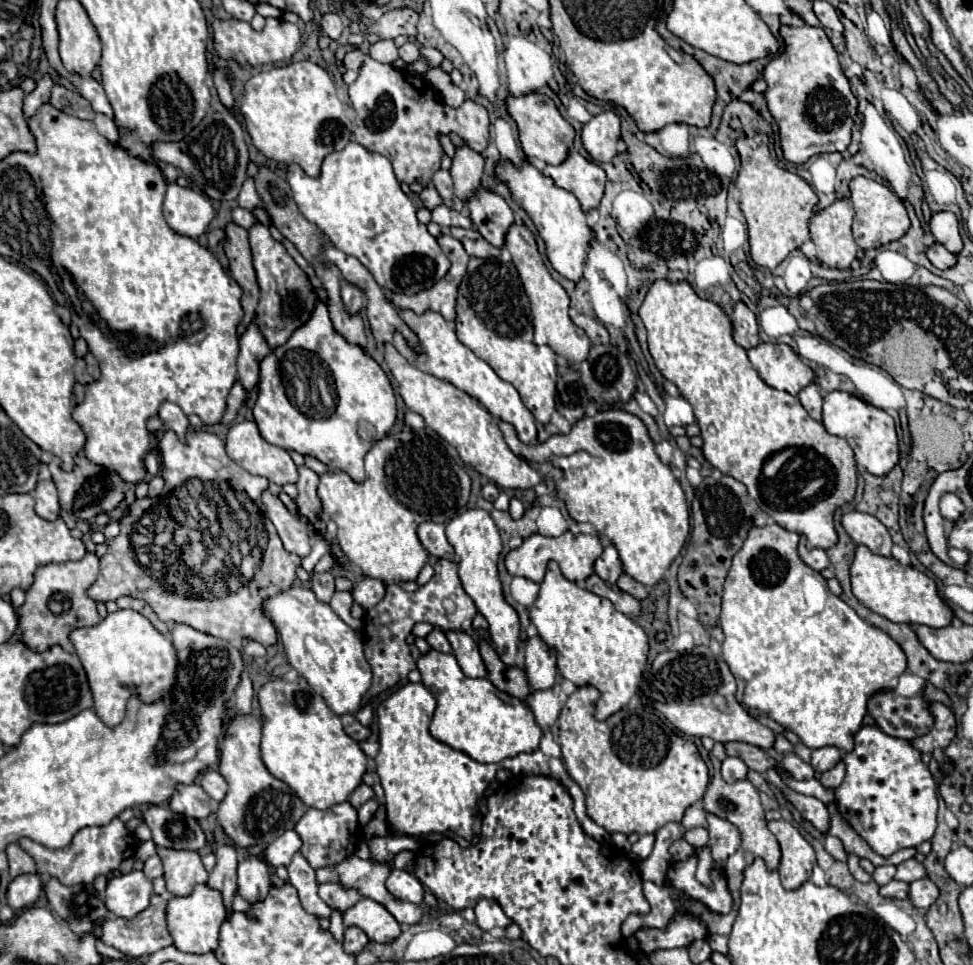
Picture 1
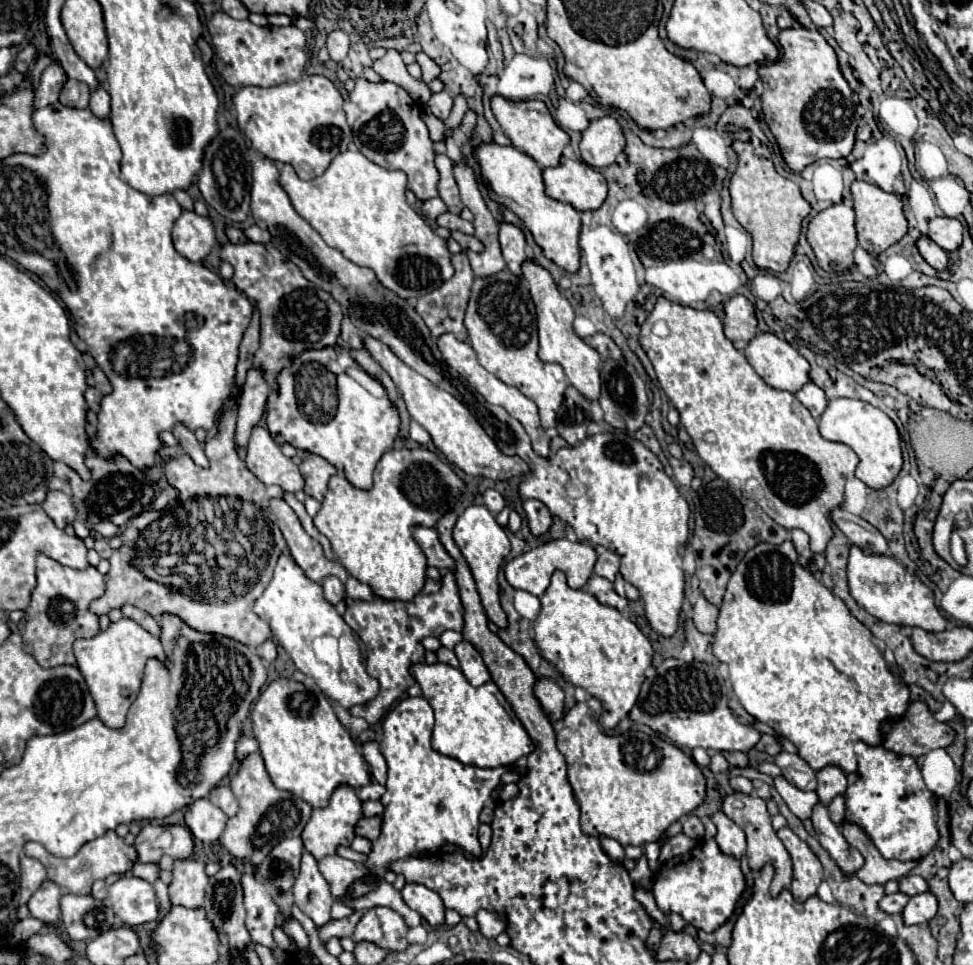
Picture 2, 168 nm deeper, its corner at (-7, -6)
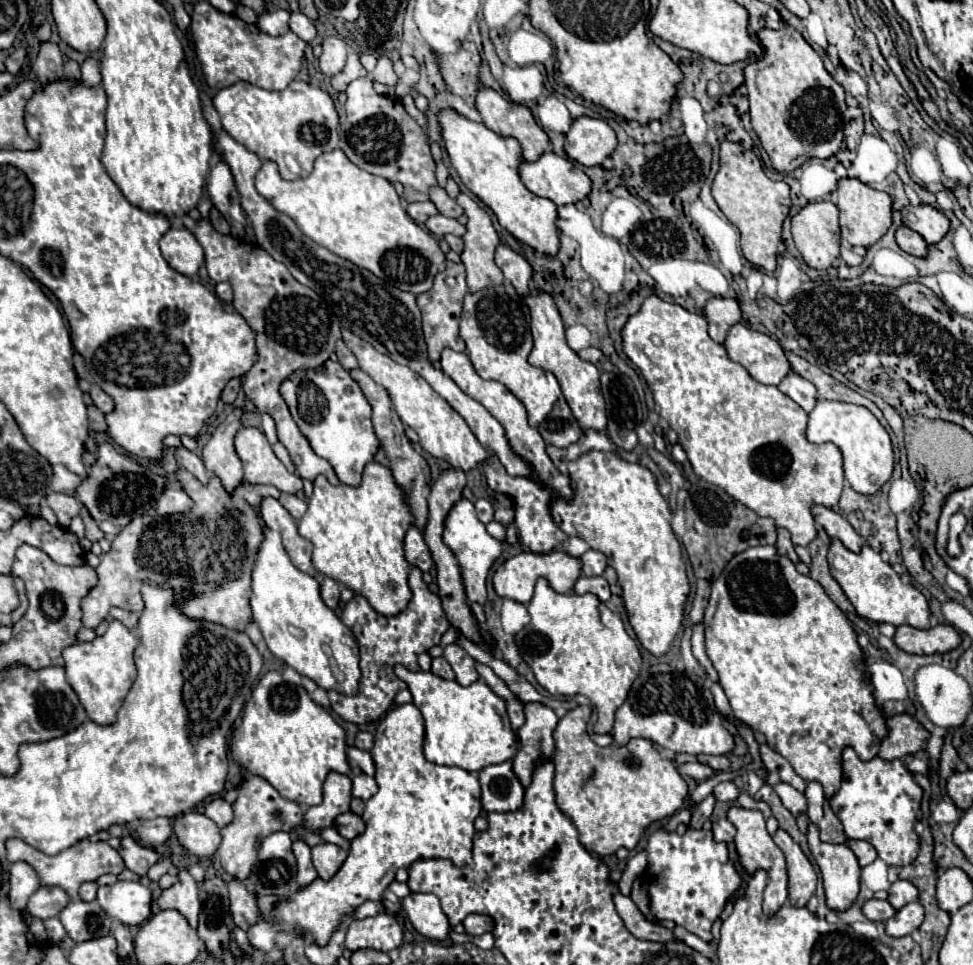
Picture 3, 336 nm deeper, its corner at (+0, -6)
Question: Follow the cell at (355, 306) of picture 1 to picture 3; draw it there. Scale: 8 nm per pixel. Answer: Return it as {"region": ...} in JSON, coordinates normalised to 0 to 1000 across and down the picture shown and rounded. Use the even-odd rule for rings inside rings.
{"region":[[[347,352],[347,356],[345,356],[345,369],[347,369],[347,375],[349,375],[358,385],[364,383],[364,381],[368,381],[368,375],[366,375],[364,367],[356,361],[356,356],[354,356],[351,352]]]}

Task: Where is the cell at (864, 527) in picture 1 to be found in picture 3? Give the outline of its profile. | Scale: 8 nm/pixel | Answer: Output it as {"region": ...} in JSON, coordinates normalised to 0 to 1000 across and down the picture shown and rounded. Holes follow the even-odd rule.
{"region":[[[837,522],[835,524],[835,535],[849,549],[849,553],[853,558],[861,558],[872,570],[882,572],[886,568],[886,564],[888,564],[886,555],[880,553],[878,547],[863,533],[859,533],[857,528],[853,528],[849,524],[843,524],[843,522]]]}

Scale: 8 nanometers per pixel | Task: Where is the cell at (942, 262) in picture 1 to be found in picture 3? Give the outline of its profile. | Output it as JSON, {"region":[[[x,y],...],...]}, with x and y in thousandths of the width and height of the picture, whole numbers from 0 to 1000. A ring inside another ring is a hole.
{"region":[[[925,234],[919,242],[921,247],[921,253],[931,261],[931,263],[937,263],[937,265],[952,265],[954,261],[954,253],[948,251],[948,247],[943,247],[943,242],[939,242],[939,238],[935,238],[933,234]]]}

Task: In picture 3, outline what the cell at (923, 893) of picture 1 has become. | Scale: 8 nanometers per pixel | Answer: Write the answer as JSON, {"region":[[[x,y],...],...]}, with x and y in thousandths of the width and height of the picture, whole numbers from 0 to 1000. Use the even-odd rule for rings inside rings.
{"region":[[[935,935],[929,941],[925,941],[913,955],[911,955],[911,968],[925,972],[933,970],[937,964],[941,964],[950,955],[950,943],[946,935]]]}

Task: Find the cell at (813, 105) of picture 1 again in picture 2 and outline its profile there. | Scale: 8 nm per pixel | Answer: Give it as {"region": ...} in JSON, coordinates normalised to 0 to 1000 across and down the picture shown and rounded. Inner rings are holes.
{"region":[[[803,31],[801,46],[805,58],[794,66],[782,68],[780,79],[786,95],[784,118],[803,153],[803,162],[815,178],[823,178],[844,164],[871,164],[879,149],[881,118],[879,95],[864,77],[858,52],[842,31]]]}

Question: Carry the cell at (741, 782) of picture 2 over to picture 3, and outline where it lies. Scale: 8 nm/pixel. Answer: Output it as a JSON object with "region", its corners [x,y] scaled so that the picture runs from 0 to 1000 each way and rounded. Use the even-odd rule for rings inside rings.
{"region":[[[740,810],[740,812],[734,817],[734,825],[736,825],[736,829],[740,829],[740,831],[756,829],[758,823],[761,823],[761,819],[754,815],[754,810]]]}

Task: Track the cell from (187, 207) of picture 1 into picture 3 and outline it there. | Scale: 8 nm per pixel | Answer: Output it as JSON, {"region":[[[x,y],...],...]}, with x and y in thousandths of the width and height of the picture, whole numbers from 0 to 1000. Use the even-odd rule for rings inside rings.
{"region":[[[177,236],[164,249],[164,261],[175,278],[189,286],[201,286],[210,272],[210,259],[191,236]]]}

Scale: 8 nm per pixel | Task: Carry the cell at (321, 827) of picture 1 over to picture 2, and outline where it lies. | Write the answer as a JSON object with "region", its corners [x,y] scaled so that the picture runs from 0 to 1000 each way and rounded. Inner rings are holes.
{"region":[[[348,815],[336,837],[324,837],[320,844],[320,850],[316,852],[309,868],[313,875],[313,881],[320,883],[324,887],[324,891],[330,891],[334,887],[342,887],[346,885],[348,877],[361,877],[363,868],[365,868],[365,854],[373,848],[373,839],[371,839],[371,829],[367,827],[365,819],[361,815]]]}

